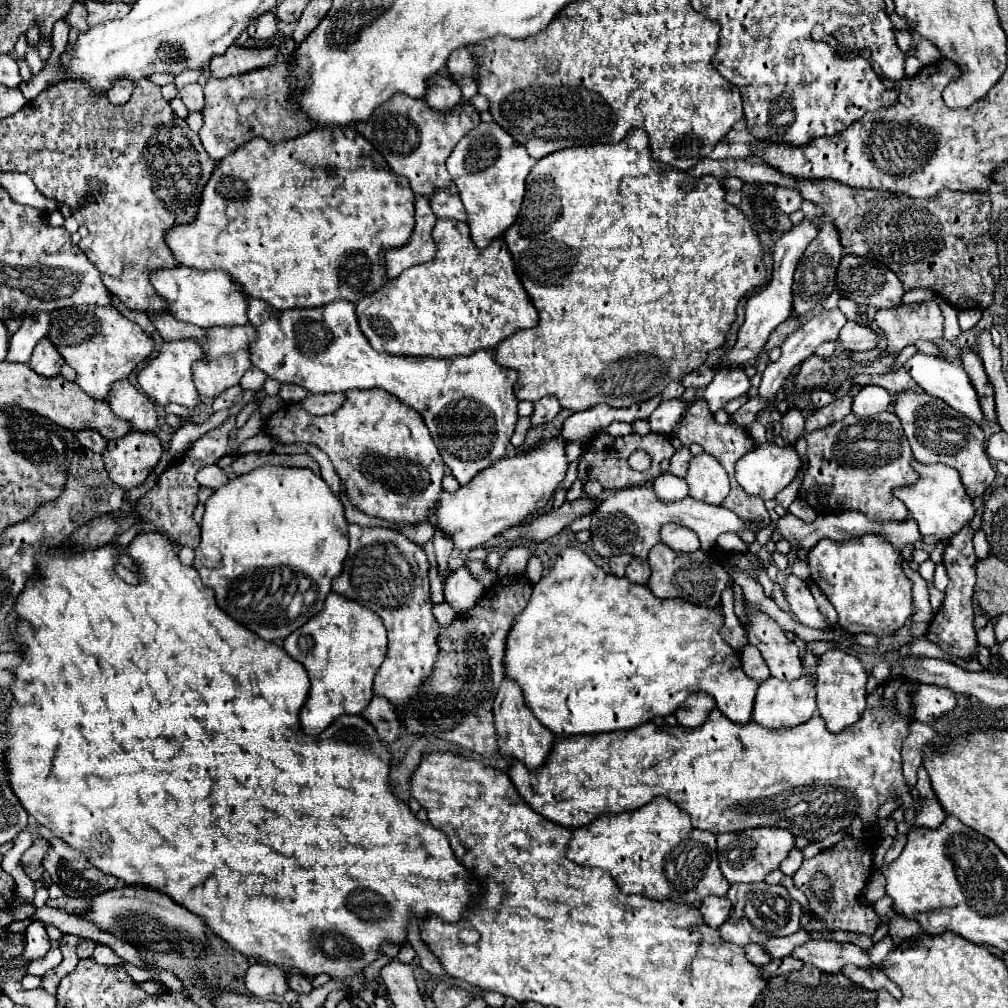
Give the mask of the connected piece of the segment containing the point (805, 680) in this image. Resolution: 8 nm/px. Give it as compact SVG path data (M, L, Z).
M804 654L802 664L804 664L804 674L796 680L788 682L788 680L776 680L774 676L770 676L768 680L764 680L760 684L756 700L754 700L754 712L752 712L752 718L760 726L766 726L766 728L796 726L796 724L802 724L802 722L810 720L816 714L816 710L818 710L818 704L816 704L816 678L808 676L806 670L814 672L816 664L818 664L818 658L814 654Z

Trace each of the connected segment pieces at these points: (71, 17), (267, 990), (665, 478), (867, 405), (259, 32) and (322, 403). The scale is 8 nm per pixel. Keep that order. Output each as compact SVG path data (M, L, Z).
M76 2L64 20L66 20L66 24L68 24L68 26L82 26L82 28L80 28L80 32L86 32L86 30L88 30L86 16L88 16L88 12L86 12L84 4L78 4L78 2Z
M252 964L246 970L246 988L260 1000L268 1000L270 996L282 996L286 986L286 972L278 966L266 966L266 964Z
M660 474L656 480L650 480L650 488L656 492L660 502L676 502L688 496L688 484L684 478L672 474Z
M862 386L854 398L852 412L858 416L874 416L878 412L886 412L892 406L892 396L882 386Z
M266 12L264 16L258 16L258 20L252 20L252 24L248 26L248 34L252 38L270 38L276 34L278 30L278 20L272 12Z
M316 394L316 396L308 396L302 402L298 402L308 414L312 416L322 416L322 414L330 414L336 408L340 408L340 404L344 402L342 394Z

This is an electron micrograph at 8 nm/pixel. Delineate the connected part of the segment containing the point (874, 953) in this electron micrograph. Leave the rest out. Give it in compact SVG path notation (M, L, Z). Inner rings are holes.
M887 935L868 949L868 955L873 964L880 965L882 960L884 960L888 953L894 948L894 942L890 938L890 935Z

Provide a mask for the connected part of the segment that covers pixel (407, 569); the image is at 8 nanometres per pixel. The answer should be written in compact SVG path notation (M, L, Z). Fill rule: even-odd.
M348 522L348 538L350 538L350 550L344 560L342 574L336 580L332 580L332 592L342 594L374 610L382 618L388 630L388 654L374 678L374 694L386 698L394 706L408 704L408 700L416 696L416 688L424 684L424 676L432 672L436 664L436 656L438 656L436 636L440 632L440 626L432 614L430 584L428 584L430 564L428 564L426 552L414 542L410 542L406 536L402 536L398 530L390 530L390 528L368 528L368 526Z

